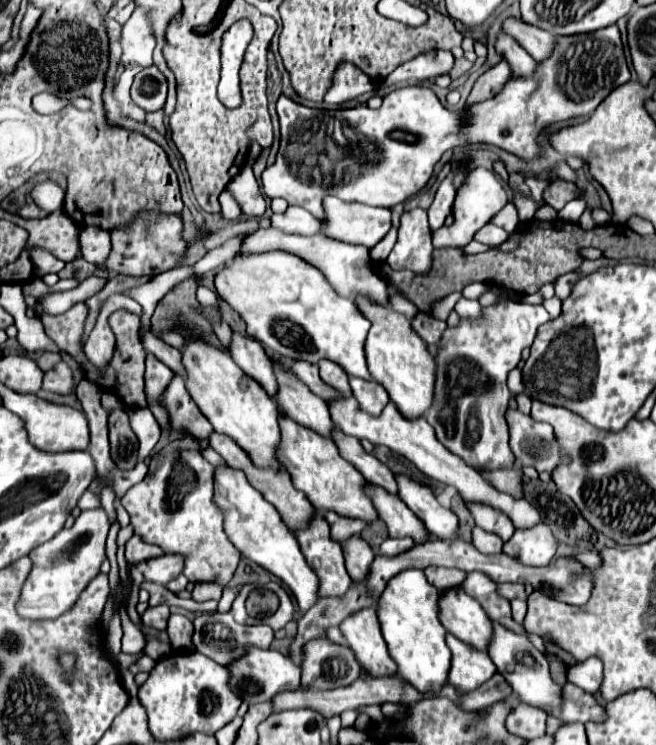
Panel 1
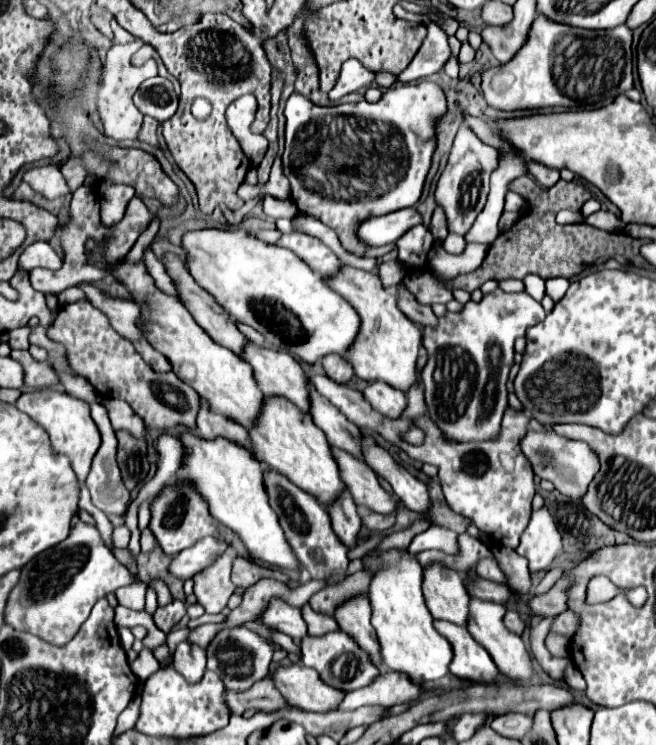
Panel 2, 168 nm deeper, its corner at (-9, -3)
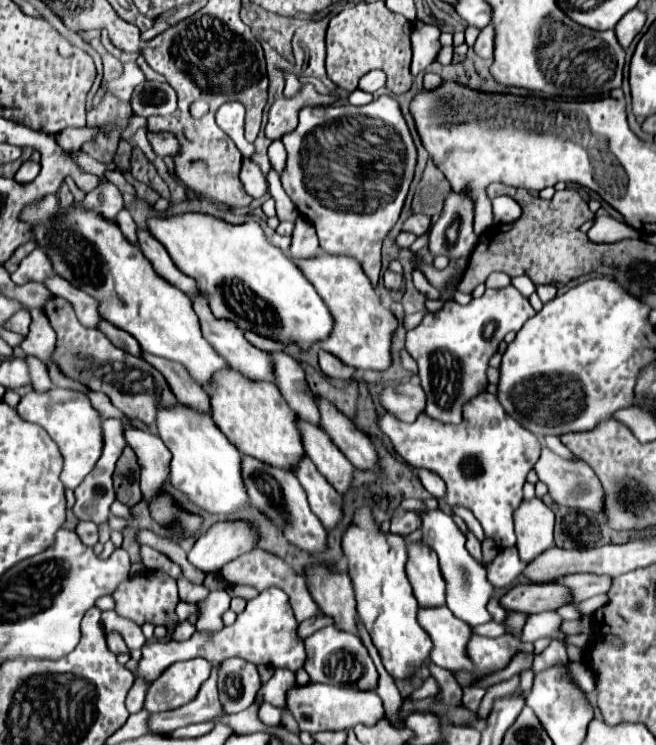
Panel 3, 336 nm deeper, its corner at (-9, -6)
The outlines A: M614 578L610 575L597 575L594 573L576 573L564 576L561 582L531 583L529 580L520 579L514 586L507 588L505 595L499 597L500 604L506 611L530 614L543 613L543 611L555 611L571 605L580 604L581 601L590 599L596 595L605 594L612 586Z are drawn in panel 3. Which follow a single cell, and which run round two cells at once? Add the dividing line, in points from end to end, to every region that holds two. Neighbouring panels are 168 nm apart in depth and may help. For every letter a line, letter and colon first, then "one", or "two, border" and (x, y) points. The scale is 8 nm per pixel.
A: two, border (560, 583), (571, 591), (574, 602)

